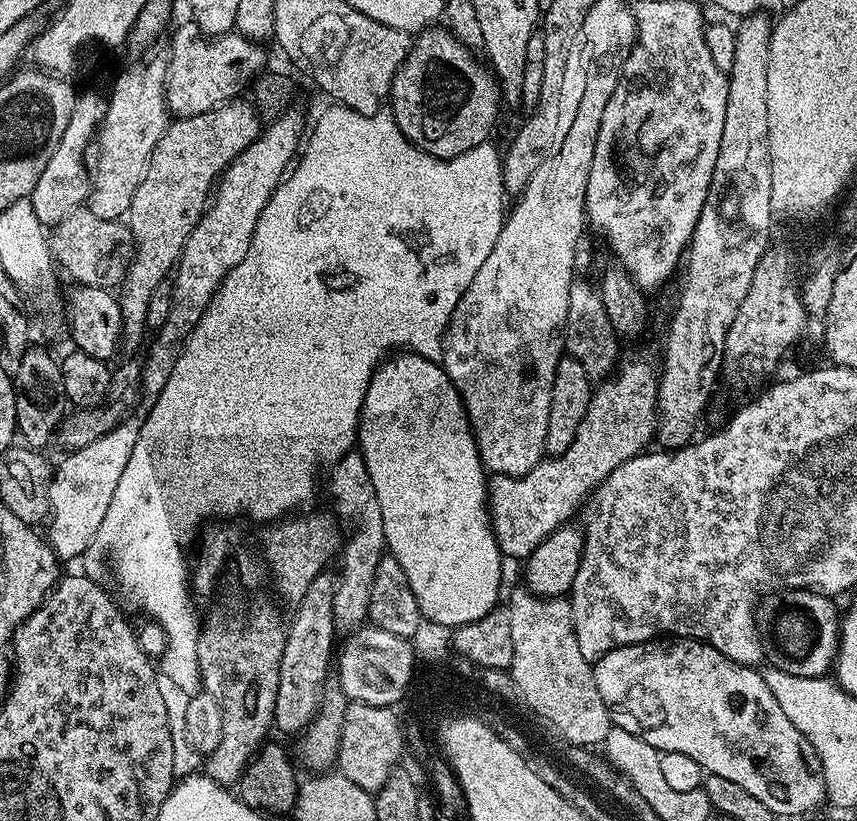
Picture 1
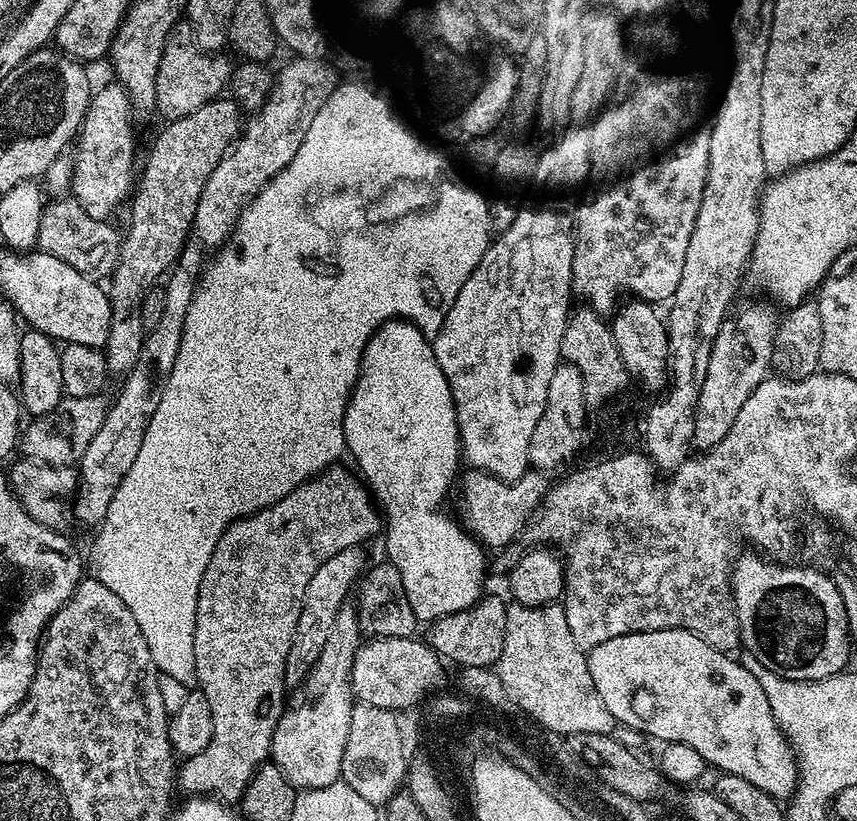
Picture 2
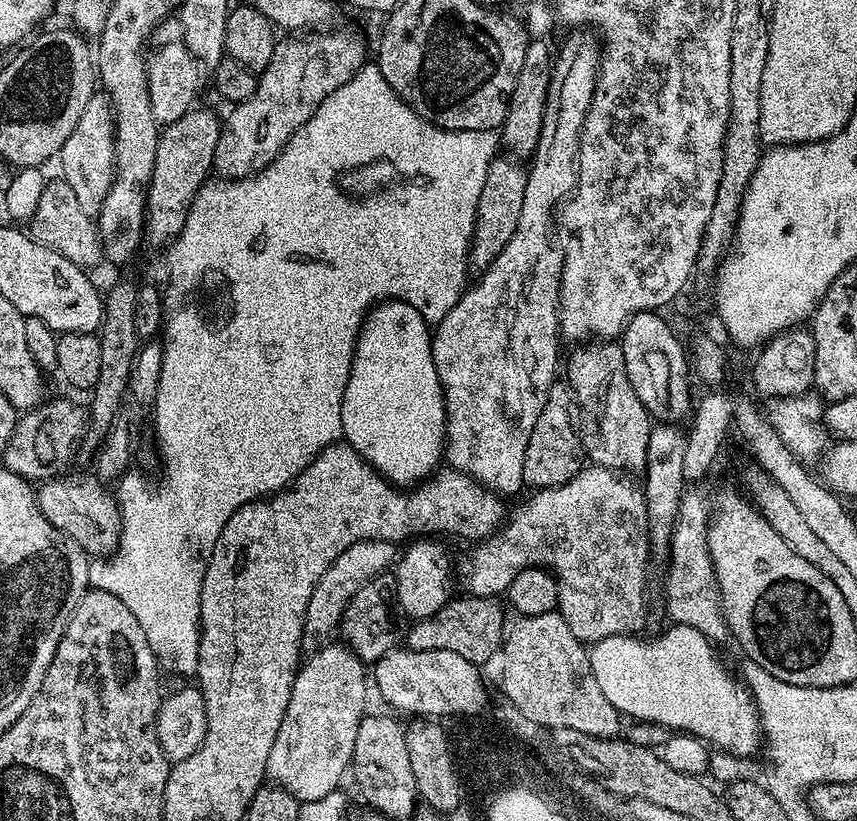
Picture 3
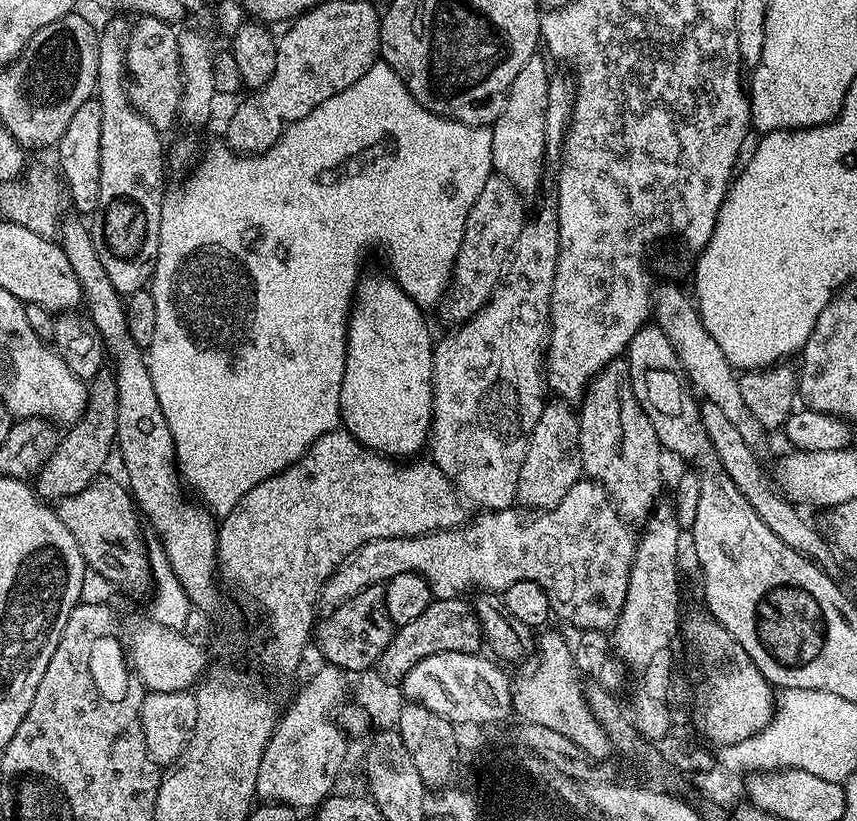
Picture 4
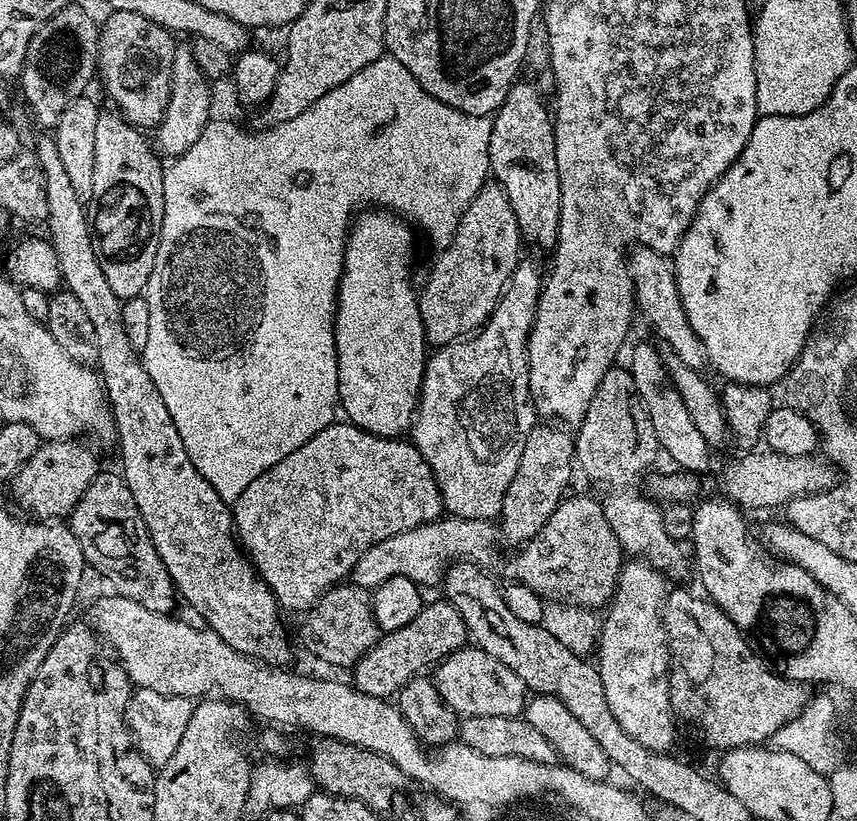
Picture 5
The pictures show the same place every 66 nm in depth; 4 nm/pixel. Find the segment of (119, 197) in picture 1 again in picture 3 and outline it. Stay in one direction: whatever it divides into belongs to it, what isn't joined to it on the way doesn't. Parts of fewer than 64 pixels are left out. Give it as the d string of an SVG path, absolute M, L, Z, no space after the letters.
M103 91L93 92L90 102L86 102L86 110L82 110L82 118L78 118L78 126L70 130L70 138L62 146L58 163L62 178L74 190L74 198L78 198L78 206L89 216L100 215L100 207L106 194L112 188L112 178L116 170L116 114L111 100Z

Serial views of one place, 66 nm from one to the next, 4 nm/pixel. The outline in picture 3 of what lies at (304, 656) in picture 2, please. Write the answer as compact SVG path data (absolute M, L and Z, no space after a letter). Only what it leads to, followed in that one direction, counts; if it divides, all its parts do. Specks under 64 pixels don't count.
M363 540L354 542L318 578L318 586L314 586L314 594L310 594L310 602L306 602L306 618L304 619L303 647L308 650L323 645L329 639L331 632L335 633L340 626L340 620L344 616L344 606L354 598L354 594L366 582L370 582L375 576L383 576L397 563L398 548L390 540Z

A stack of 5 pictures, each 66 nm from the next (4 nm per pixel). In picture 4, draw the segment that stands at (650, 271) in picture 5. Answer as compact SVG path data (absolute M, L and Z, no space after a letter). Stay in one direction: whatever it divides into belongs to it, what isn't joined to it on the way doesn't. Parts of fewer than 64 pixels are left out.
M657 283L652 293L652 316L654 323L662 330L662 334L670 338L670 346L674 346L674 354L678 354L678 362L689 385L707 403L718 406L722 414L726 414L726 418L734 422L734 426L738 426L738 434L746 438L746 442L753 450L759 449L759 444L766 437L765 428L748 409L746 402L742 402L737 369L733 368L732 363L722 354L718 342L710 338L710 330L706 330L693 297L684 296L683 290L676 284Z

